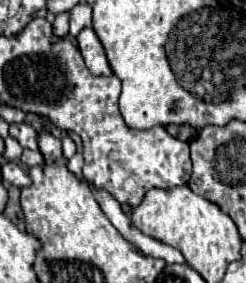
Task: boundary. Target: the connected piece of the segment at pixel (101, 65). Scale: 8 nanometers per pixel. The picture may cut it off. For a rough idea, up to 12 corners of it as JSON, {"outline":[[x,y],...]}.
{"outline":[[92,27],[78,35],[78,47],[92,73],[112,73]]}

